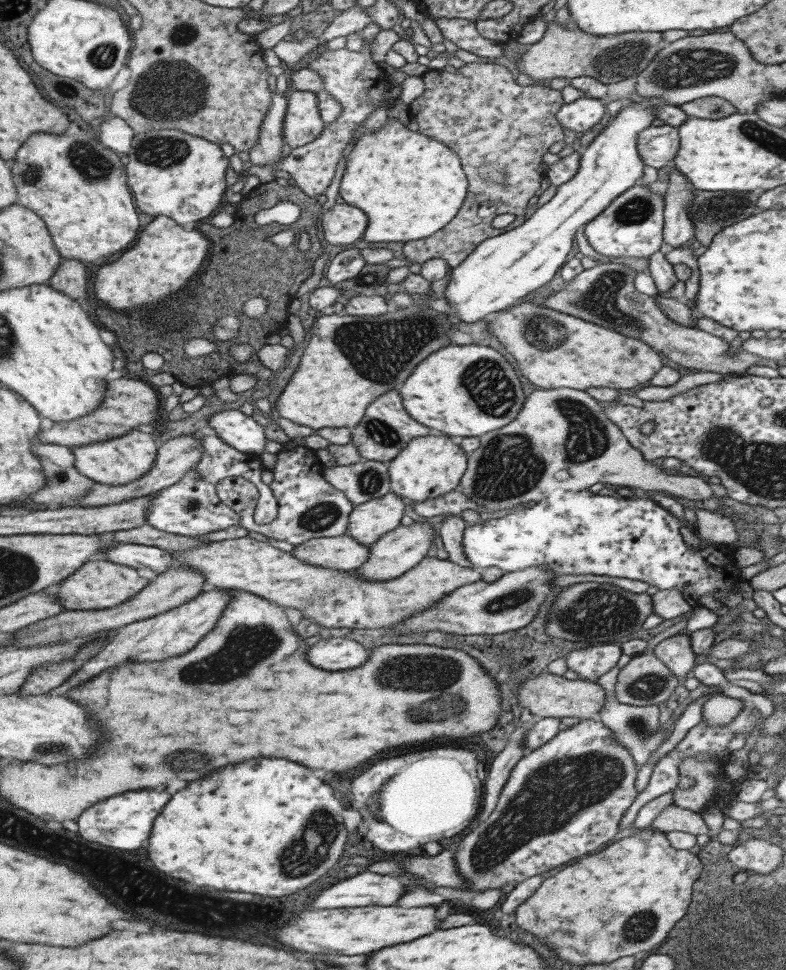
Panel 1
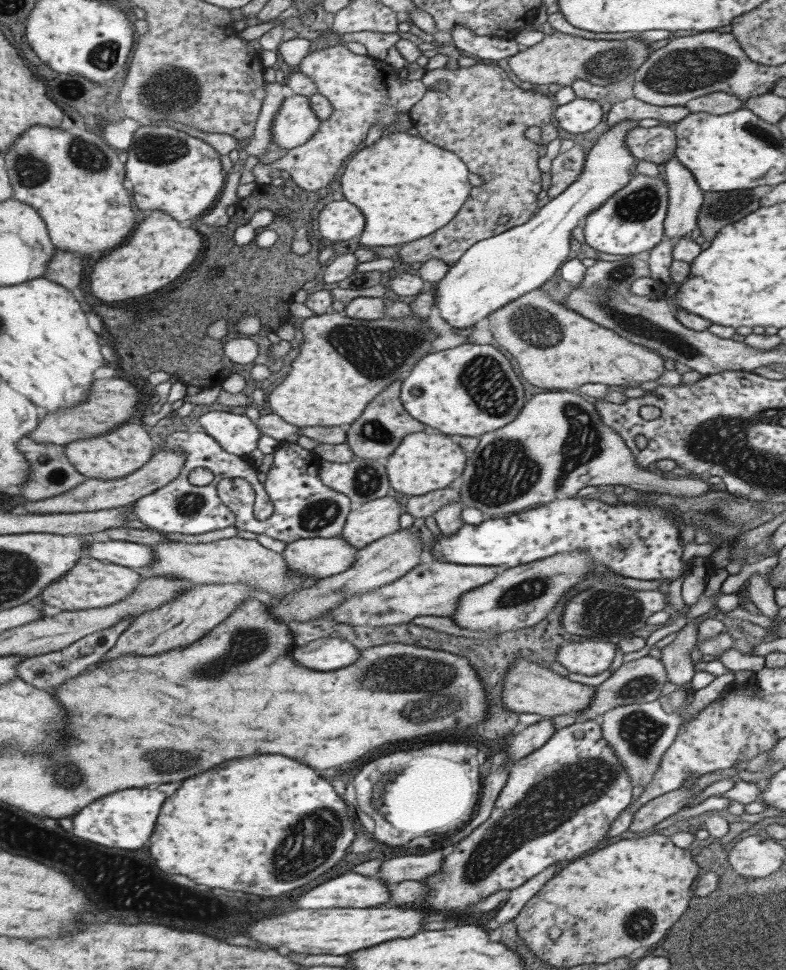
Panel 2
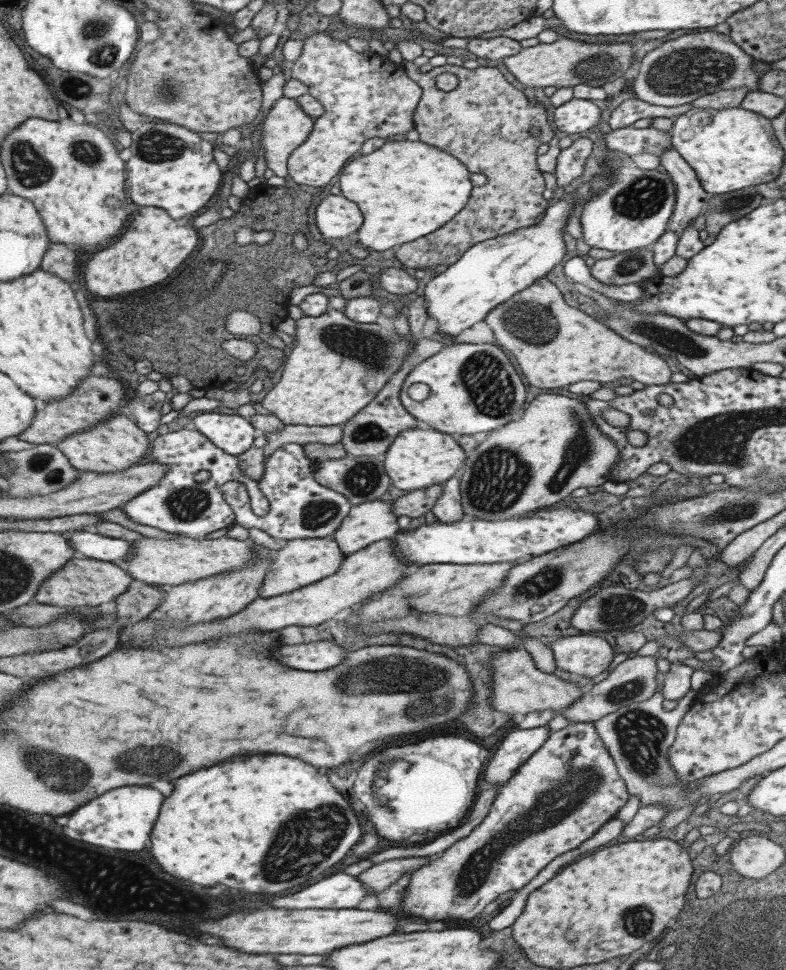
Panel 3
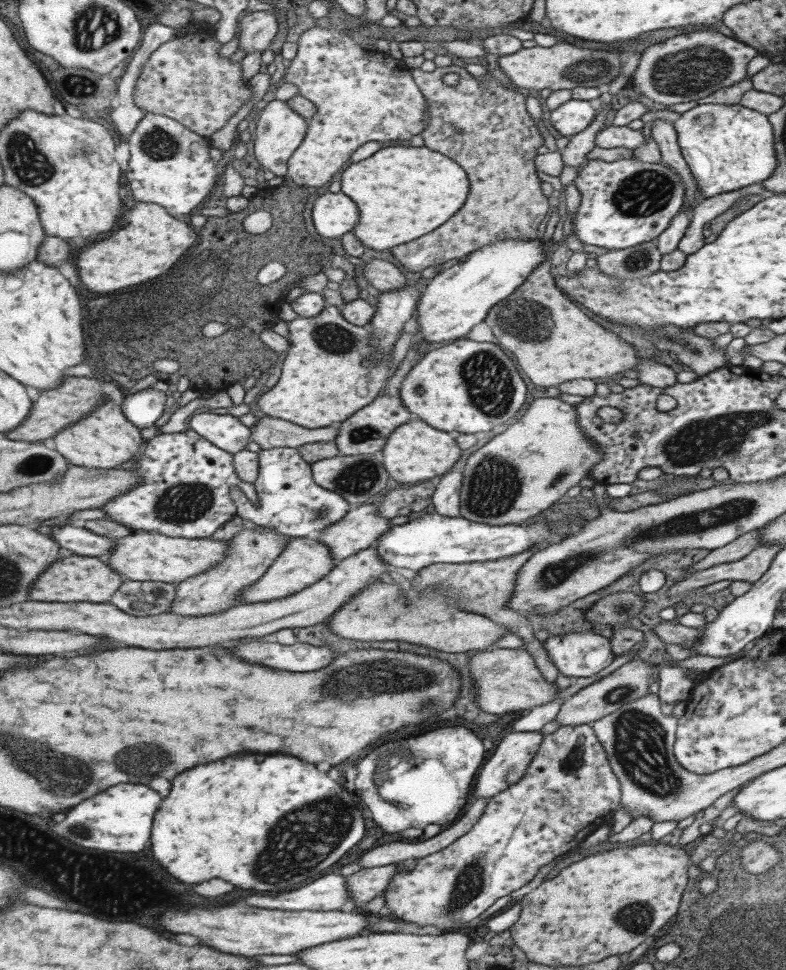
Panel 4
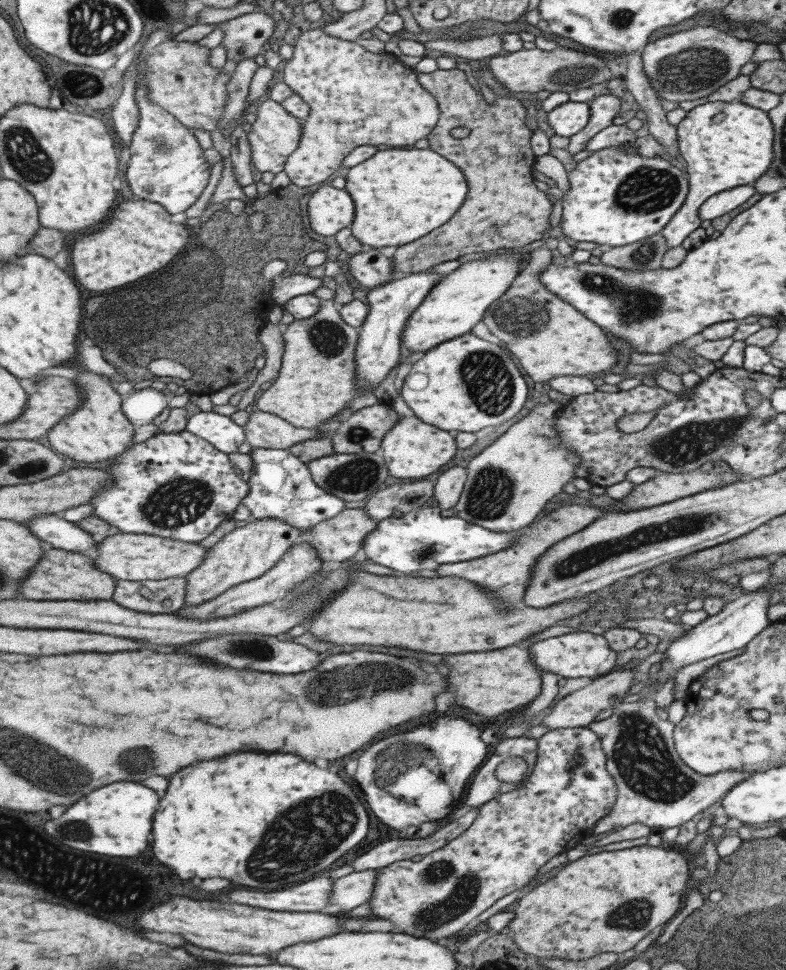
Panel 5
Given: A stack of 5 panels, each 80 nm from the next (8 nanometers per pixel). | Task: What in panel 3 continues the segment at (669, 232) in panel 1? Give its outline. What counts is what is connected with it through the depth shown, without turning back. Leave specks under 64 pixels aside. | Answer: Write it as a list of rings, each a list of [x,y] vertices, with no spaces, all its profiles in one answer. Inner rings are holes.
[[[672,144],[664,147],[659,159],[674,184],[675,191],[673,210],[666,231],[681,234],[695,217],[700,216],[711,194],[701,188],[693,169],[672,148]]]

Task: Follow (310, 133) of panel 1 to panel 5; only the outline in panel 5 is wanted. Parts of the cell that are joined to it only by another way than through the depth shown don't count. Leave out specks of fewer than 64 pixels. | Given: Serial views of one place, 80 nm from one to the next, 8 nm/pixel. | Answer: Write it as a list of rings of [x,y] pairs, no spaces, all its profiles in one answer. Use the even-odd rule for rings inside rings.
[[[265,99],[257,106],[251,129],[246,133],[250,146],[251,164],[260,172],[277,174],[283,170],[287,157],[297,148],[301,134],[301,120],[290,115],[278,102]]]

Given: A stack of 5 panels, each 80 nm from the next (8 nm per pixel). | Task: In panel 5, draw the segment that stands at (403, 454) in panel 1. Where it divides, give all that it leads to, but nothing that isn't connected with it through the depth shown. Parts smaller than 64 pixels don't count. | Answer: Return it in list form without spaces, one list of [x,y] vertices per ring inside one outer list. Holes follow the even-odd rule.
[[[403,417],[383,435],[380,450],[388,474],[404,481],[423,478],[437,472],[455,454],[456,444],[452,432],[439,430],[436,426],[425,424],[417,417]]]

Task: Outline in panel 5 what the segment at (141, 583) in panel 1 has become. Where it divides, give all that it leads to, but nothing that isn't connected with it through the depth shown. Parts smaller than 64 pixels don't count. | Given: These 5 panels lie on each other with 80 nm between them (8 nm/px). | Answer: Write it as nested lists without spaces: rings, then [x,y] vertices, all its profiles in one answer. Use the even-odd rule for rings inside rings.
[[[47,543],[45,556],[32,574],[22,580],[22,598],[29,600],[110,600],[116,593],[118,581],[112,574],[102,571],[93,556],[55,548]]]

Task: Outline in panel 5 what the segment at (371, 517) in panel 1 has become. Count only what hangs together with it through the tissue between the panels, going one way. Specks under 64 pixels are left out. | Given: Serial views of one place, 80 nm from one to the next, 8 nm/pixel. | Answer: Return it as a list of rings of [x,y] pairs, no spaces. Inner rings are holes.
[[[344,508],[333,518],[312,526],[309,530],[311,541],[306,543],[317,551],[321,560],[348,561],[361,553],[364,538],[377,523],[363,509]]]

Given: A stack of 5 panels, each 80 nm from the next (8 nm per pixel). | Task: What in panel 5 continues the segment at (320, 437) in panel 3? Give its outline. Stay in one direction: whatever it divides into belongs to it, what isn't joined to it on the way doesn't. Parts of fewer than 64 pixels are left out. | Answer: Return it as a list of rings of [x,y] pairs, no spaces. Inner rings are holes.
[[[252,408],[249,409],[249,419],[242,427],[246,442],[254,448],[287,449],[318,436],[317,429],[296,427],[274,414]]]

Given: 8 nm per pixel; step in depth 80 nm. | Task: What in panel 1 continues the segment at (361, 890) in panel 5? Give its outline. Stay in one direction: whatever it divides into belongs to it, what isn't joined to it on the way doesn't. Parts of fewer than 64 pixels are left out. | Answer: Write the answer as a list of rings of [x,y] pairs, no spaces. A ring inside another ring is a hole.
[[[443,848],[437,855],[413,856],[403,861],[405,871],[419,876],[423,882],[447,888],[464,888],[464,880],[457,870],[454,853]]]

